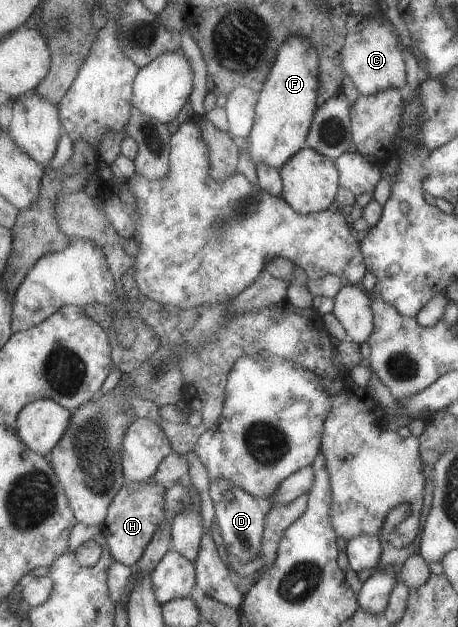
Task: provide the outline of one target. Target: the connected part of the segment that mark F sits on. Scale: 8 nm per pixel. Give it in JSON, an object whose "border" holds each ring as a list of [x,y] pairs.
{"border":[[[290,35],[276,53],[273,68],[258,92],[252,129],[246,137],[246,151],[254,167],[268,165],[279,170],[300,149],[308,134],[318,94],[318,57],[306,37]]]}

